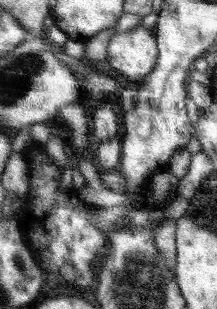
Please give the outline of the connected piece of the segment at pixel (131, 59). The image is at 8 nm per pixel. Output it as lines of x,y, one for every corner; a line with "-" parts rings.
140,25
130,31
116,34
107,47
107,61
129,79
142,79
155,69
159,47
152,29

